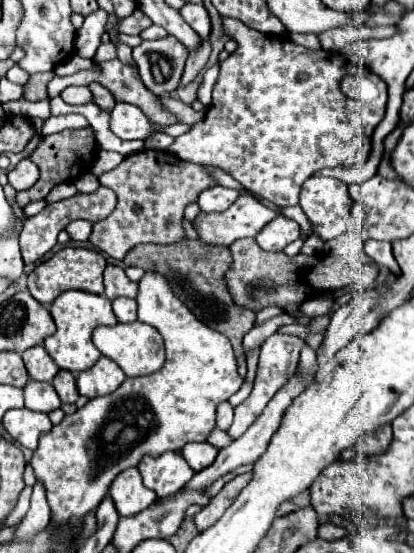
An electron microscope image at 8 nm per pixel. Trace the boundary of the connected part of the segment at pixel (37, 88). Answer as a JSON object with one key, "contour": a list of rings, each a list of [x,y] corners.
{"contour":[[[53,71],[49,73],[37,73],[33,75],[27,83],[25,83],[25,91],[23,91],[23,99],[27,101],[39,101],[39,99],[45,99],[47,97],[47,83],[55,77]]]}

